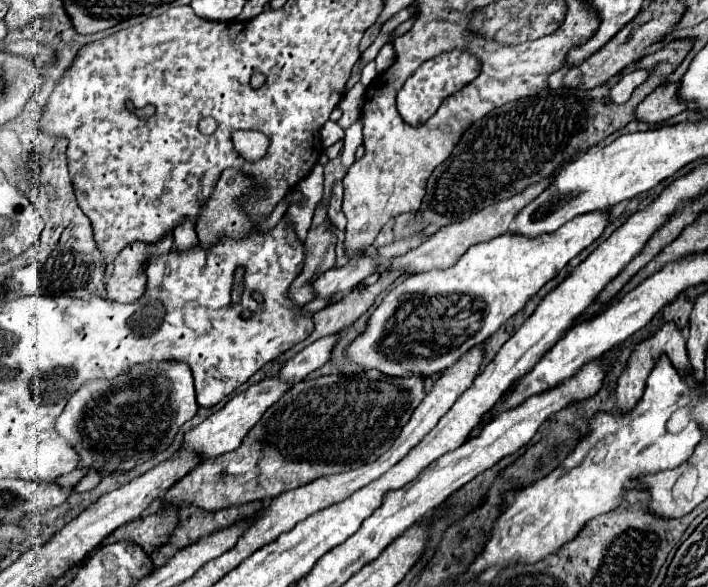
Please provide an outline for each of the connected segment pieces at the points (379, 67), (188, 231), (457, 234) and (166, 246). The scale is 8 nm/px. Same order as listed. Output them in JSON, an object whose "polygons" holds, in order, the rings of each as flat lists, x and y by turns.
{"polygons":[[[386,43,379,51,376,59,376,70,378,73,382,73,388,69,395,59,395,51,391,43]],[[186,221,186,225,178,225,178,229,174,231,174,249,188,251,196,245,198,245,198,235,196,235,194,227,188,221]],[[550,177,546,181,540,181,538,185,530,185,530,189,526,189,526,193,520,193,518,197,512,197,510,201,500,201,498,205,490,205,490,209,482,209,478,213,474,213,470,219,460,221,460,223,452,223,446,225,442,229,438,229,436,233,432,233,430,237,426,237,426,241,414,249,410,249,404,255,398,255,390,261,388,271,406,271,406,275,414,275,414,273,424,273,430,269,446,269,450,267,462,253,466,253,466,249,470,245,476,245,480,241,488,241,494,239,502,233,508,231,514,215,518,213,518,209,522,209,524,205,528,205,542,189,546,189,546,185,550,183]],[[172,237,162,243,132,243,126,245,114,259,114,269,108,279,108,299,118,303,134,303,146,291,146,265,152,257,172,251]]]}

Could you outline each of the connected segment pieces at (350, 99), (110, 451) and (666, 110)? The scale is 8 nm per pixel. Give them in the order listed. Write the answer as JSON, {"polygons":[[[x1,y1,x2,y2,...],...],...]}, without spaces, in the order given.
{"polygons":[[[358,82,343,95,338,104,338,107,342,111,342,116,337,122,343,130,350,127,350,125,360,117,365,92,366,87,362,83]],[[150,363,150,365,136,365,122,377,116,377,114,381,92,381,90,385,84,385,74,397,68,401,66,409,58,417,58,433,78,449,82,457,82,465,90,465,94,471,110,473,110,471,128,471,158,451,164,451,178,429,190,421,198,411,196,393,194,393,194,379,192,371,186,363]],[[666,83,654,89,636,109,634,109,634,119,644,121,648,125,656,125,660,121,666,121,686,109,684,103,678,101,676,97,678,83]]]}

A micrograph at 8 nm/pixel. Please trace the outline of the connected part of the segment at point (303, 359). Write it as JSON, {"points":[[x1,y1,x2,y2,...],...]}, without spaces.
{"points":[[330,335,330,337,322,337,322,339,314,341,312,345,304,347,294,359,290,359,280,369,278,379,286,381,290,387,300,383,308,373,322,367,330,359,330,351,332,351,332,345,336,343,336,339,338,339,338,335]]}

